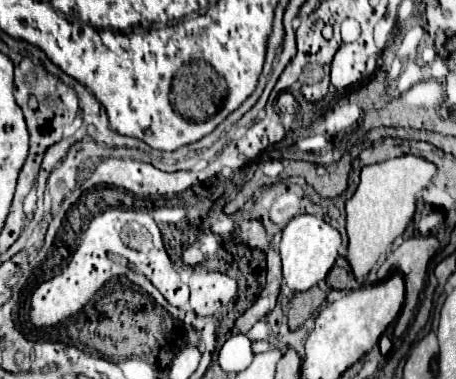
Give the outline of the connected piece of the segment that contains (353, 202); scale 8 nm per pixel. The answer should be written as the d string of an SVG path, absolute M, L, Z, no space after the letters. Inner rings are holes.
M399 156L379 164L363 166L359 176L359 186L355 194L347 200L347 234L349 252L347 260L353 274L362 281L381 262L394 246L395 238L405 232L407 224L415 214L417 194L431 182L437 174L437 166L421 156Z

